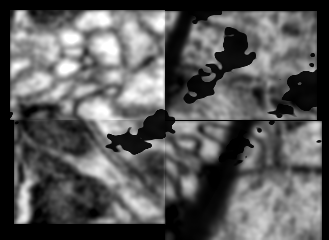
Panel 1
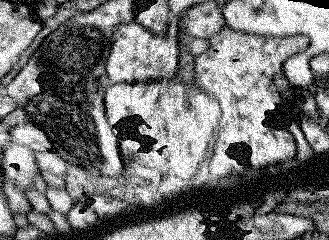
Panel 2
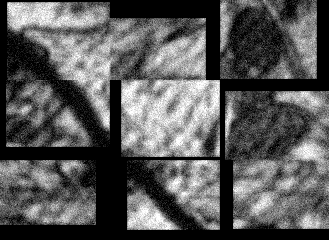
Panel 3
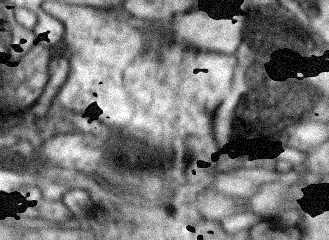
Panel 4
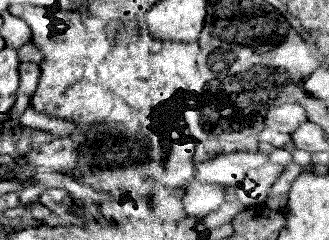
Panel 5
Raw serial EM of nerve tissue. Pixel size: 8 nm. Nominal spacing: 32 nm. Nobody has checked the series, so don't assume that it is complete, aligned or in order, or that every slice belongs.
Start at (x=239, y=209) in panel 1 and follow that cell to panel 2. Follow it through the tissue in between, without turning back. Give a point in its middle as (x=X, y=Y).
(x=165, y=133)

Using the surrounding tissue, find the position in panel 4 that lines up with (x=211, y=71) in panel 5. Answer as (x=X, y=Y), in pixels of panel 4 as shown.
(x=248, y=85)

